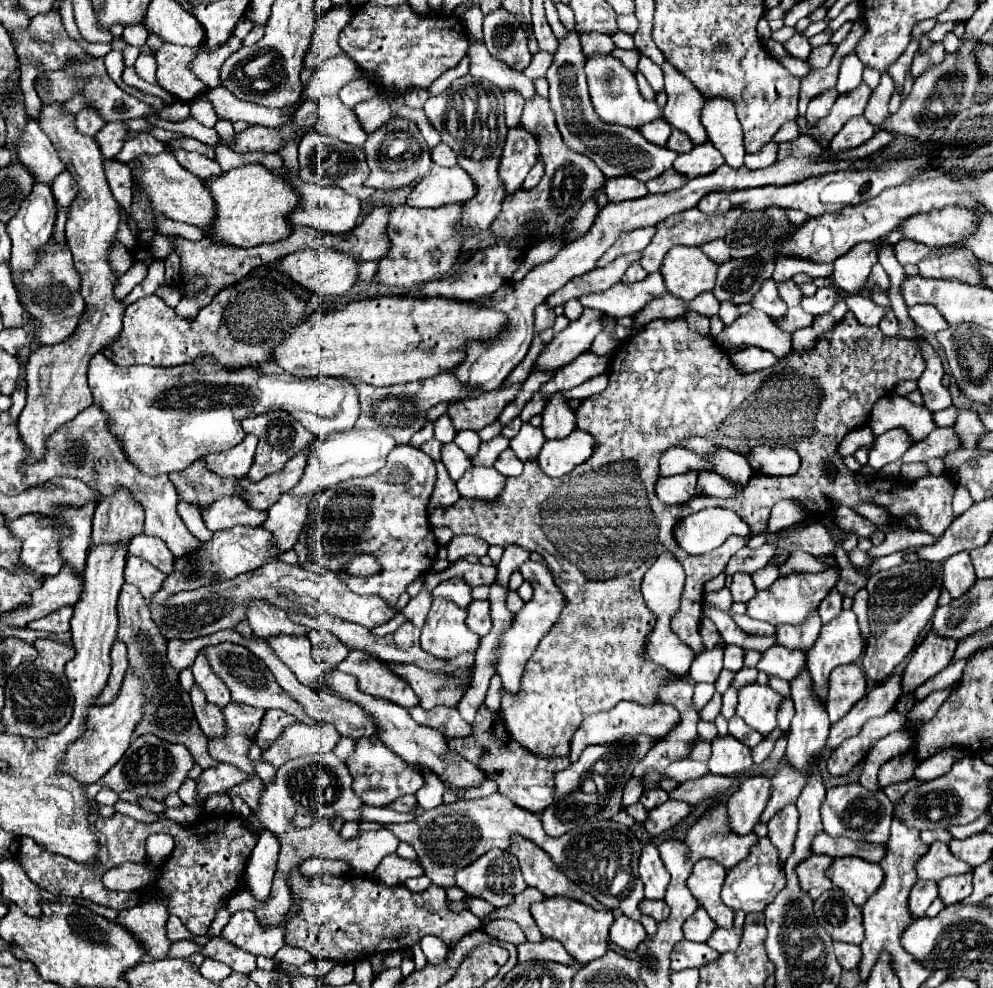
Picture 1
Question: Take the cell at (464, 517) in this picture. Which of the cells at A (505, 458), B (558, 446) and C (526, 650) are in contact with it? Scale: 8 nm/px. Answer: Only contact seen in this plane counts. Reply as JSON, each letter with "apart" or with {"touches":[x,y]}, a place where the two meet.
{"A":{"touches":[519,475]},"B":{"touches":[577,465]},"C":{"touches":[545,635]}}

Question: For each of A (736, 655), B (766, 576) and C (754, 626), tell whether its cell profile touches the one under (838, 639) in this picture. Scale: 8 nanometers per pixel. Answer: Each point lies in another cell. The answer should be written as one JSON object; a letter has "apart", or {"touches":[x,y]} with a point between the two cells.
{"A":"apart","B":"apart","C":"apart"}

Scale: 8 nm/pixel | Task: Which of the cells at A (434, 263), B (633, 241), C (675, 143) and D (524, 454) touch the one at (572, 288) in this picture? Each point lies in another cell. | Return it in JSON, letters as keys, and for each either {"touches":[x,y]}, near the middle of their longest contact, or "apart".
{"A":"apart","B":{"touches":[619,256]},"C":"apart","D":"apart"}

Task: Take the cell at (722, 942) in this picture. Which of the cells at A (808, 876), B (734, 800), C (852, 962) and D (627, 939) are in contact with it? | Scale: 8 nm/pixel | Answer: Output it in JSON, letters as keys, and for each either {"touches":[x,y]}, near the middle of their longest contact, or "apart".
{"A":"apart","B":"apart","C":"apart","D":"apart"}

